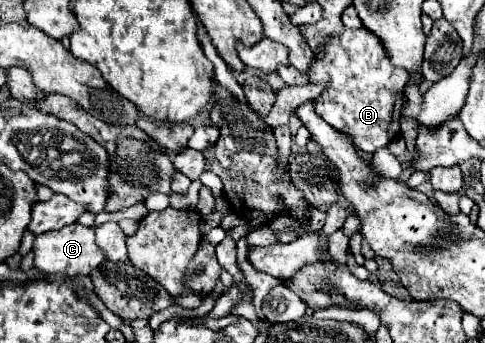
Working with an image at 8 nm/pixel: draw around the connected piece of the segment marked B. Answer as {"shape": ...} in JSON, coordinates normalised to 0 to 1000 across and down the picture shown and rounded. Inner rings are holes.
{"shape":[[[740,79],[732,90],[732,114],[720,114],[728,125],[707,125],[699,108],[678,108],[678,131],[670,131],[670,155],[662,166],[645,166],[645,190],[637,195],[637,236],[641,242],[666,242],[670,265],[649,289],[649,324],[691,376],[703,388],[715,388],[728,399],[728,417],[748,446],[773,446],[777,434],[798,429],[823,388],[806,388],[814,300],[827,306],[831,254],[843,236],[843,213],[835,201],[814,195],[802,178],[802,160],[794,155],[794,137],[786,131],[781,108],[773,96],[761,96],[753,79]]]}

